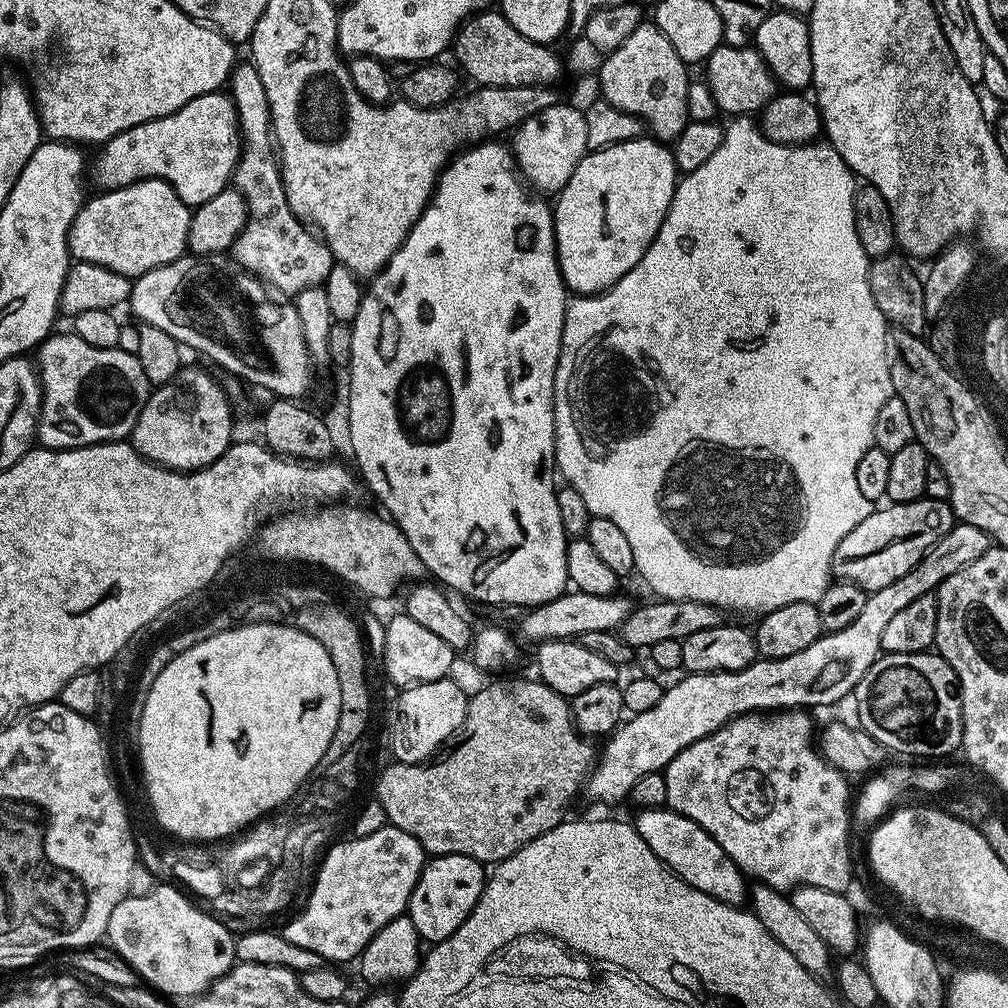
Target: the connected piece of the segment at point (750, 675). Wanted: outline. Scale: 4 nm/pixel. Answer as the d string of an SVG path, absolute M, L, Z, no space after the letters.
M956 522L951 527L941 535L940 539L928 549L928 553L910 571L902 574L902 578L890 582L890 586L882 586L882 590L871 593L866 606L862 606L858 618L854 618L850 626L837 632L824 632L817 640L810 642L806 650L798 650L798 654L790 654L786 658L777 660L757 658L750 666L733 672L684 674L684 677L673 688L665 687L662 698L658 698L657 704L652 709L629 715L620 727L603 741L603 744L605 743L604 752L602 748L598 759L593 763L592 771L588 774L586 796L588 792L589 798L597 800L600 804L616 804L619 800L627 801L634 782L638 782L642 774L663 772L667 764L686 746L693 744L698 738L708 736L714 730L721 728L723 724L728 724L735 716L764 714L769 710L813 710L812 708L816 707L824 708L827 704L836 704L843 696L851 697L857 682L864 677L866 670L870 670L876 657L881 655L882 629L886 626L886 622L890 622L890 618L894 618L894 614L902 610L902 606L906 606L914 598L922 598L935 593L940 583L950 574L956 574L962 566L968 566L974 558L984 554L990 547L990 538L982 530L978 530L978 526Z

